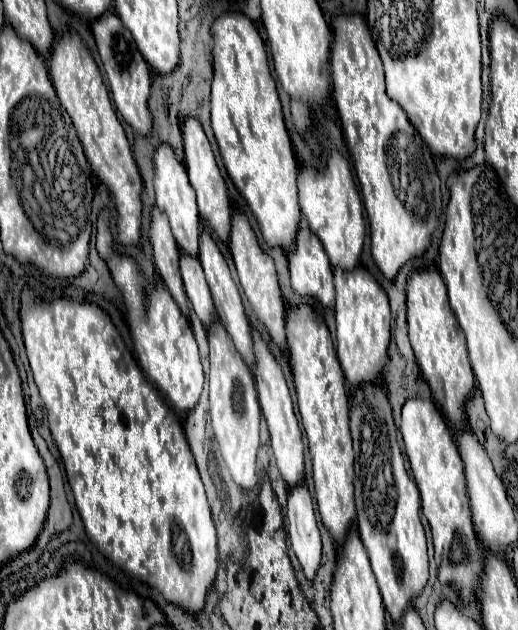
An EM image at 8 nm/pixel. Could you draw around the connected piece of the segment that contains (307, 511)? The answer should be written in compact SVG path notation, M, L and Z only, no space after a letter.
M305 481L289 491L287 503L287 521L289 521L289 539L291 547L303 565L307 579L315 575L321 561L321 537L317 529L317 515L311 499L311 491Z

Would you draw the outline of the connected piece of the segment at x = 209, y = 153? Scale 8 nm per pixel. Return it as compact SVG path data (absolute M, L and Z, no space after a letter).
M185 117L181 121L181 133L183 133L183 143L185 143L185 167L189 173L189 183L197 193L197 205L201 219L205 221L207 227L211 227L223 241L229 241L229 229L231 229L231 203L227 195L225 181L219 173L211 143L201 127L201 123L193 117Z

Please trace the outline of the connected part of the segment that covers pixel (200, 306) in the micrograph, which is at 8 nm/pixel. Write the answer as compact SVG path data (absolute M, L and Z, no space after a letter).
M181 253L181 277L185 283L185 293L195 309L195 313L199 315L201 323L205 327L211 325L213 317L215 317L215 307L213 307L213 299L211 299L211 291L209 285L205 281L205 273L201 267L199 257L191 257Z

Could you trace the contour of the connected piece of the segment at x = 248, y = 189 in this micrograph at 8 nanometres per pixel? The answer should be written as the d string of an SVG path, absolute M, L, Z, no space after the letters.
M226 12L215 19L211 29L213 35L213 87L211 87L211 127L223 157L223 163L233 179L235 187L245 197L253 215L257 217L267 245L281 245L287 253L295 247L295 235L299 229L301 213L297 203L297 159L291 147L291 139L283 121L283 109L277 95L277 85L269 71L269 59L265 43L253 25L253 21L242 13Z

